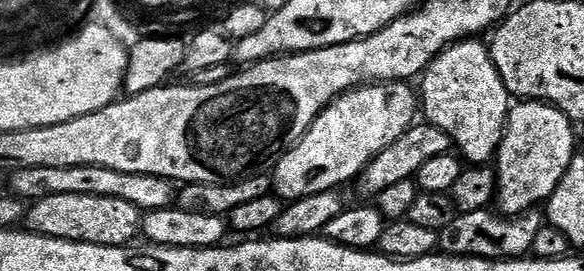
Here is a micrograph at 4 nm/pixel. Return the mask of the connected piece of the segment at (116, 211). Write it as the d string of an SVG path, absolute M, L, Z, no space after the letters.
M46 195L25 208L23 228L34 235L122 249L144 232L145 210L127 199L110 199L110 195Z

